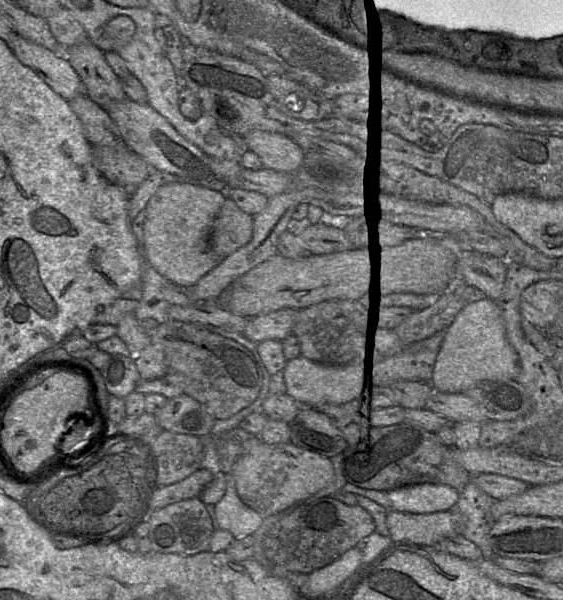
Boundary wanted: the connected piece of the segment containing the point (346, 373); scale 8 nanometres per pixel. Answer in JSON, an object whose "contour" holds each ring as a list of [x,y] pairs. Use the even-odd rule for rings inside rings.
{"contour":[[[299,355],[286,362],[282,370],[286,384],[285,393],[301,407],[314,409],[325,403],[345,403],[352,400],[368,383],[370,366],[367,355],[344,366],[324,365]]]}

